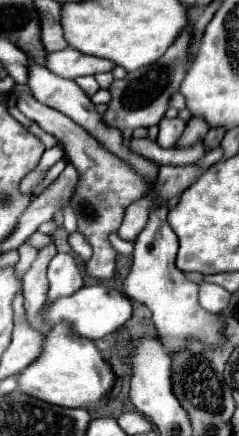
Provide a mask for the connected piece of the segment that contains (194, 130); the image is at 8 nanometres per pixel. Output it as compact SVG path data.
M191 118L187 122L187 128L185 128L183 136L179 138L177 146L191 146L195 142L201 142L207 132L209 132L209 124L203 118Z

